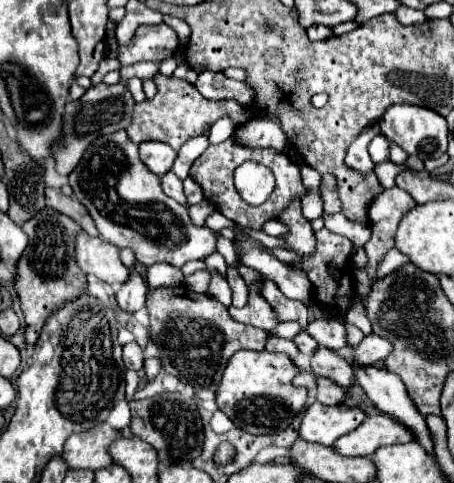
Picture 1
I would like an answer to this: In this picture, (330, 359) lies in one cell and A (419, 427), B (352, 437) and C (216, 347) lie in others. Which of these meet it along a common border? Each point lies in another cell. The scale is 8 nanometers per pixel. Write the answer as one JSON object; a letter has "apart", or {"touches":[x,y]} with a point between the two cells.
{"A":{"touches":[353,375]},"B":"apart","C":"apart"}

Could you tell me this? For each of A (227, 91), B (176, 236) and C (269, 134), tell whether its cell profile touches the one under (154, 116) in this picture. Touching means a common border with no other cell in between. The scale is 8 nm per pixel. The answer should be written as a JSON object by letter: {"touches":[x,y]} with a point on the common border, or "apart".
{"A":{"touches":[218,99]},"B":{"touches":[130,139]},"C":{"touches":[245,122]}}

